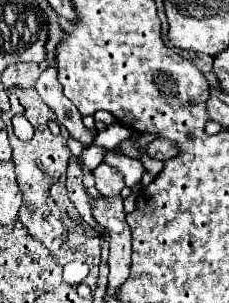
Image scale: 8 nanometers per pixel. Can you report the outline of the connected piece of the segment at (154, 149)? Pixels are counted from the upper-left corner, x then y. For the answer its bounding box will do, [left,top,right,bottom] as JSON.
[146,140,178,160]

